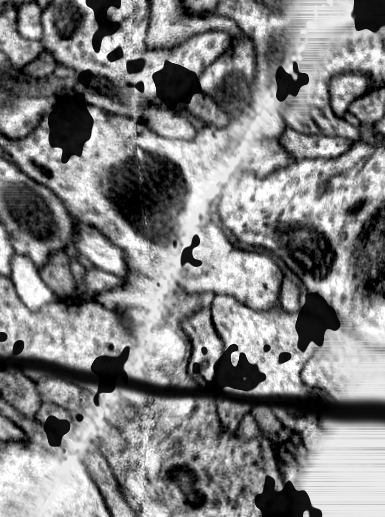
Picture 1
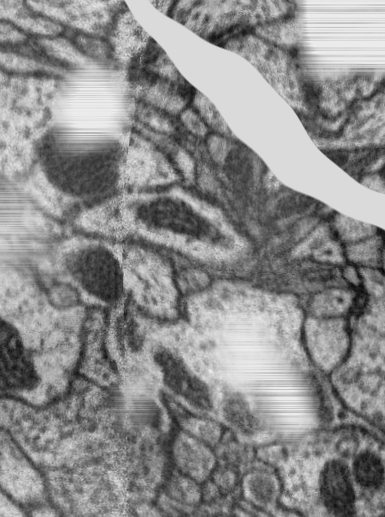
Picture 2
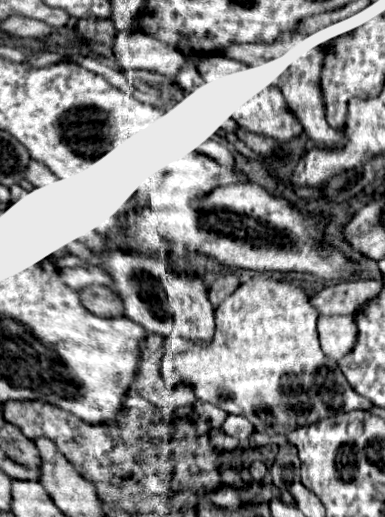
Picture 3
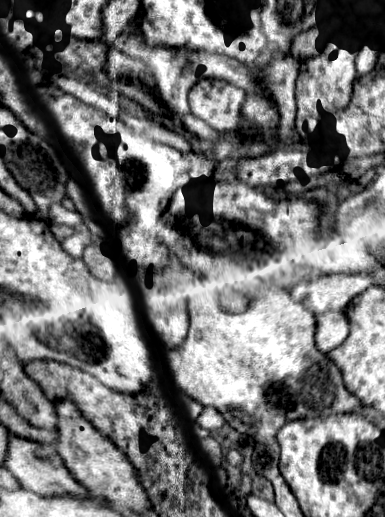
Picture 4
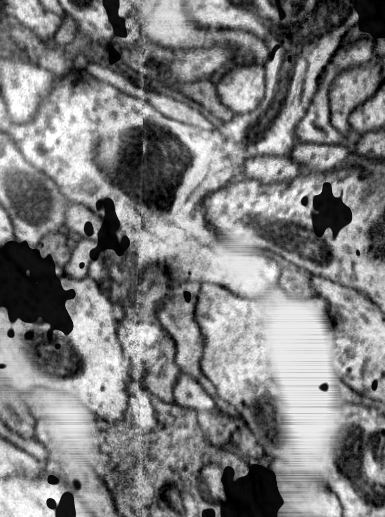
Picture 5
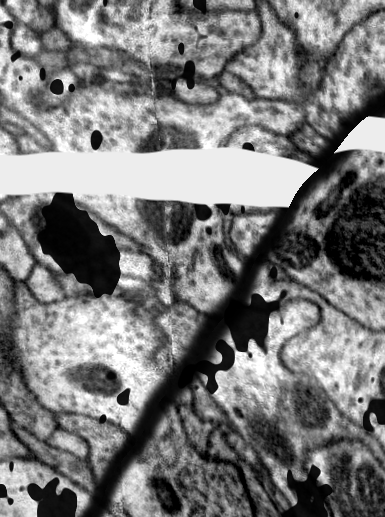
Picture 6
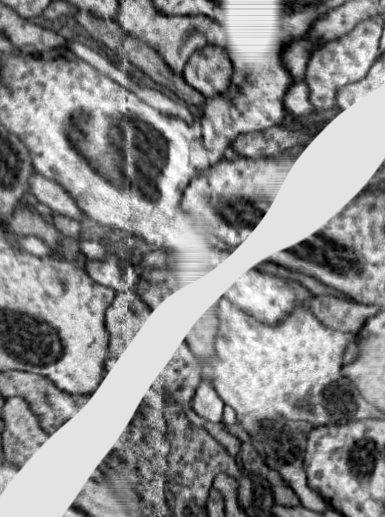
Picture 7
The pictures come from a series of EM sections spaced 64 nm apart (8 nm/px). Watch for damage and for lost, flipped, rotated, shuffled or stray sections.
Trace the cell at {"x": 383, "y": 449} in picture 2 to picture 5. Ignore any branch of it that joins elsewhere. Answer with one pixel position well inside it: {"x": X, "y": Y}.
{"x": 355, "y": 450}

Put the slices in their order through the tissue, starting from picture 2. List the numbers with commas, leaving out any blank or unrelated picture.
2, 3, 4, 7, 5, 1, 6

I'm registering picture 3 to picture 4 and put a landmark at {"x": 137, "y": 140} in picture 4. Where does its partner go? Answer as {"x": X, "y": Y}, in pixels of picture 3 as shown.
{"x": 150, "y": 110}

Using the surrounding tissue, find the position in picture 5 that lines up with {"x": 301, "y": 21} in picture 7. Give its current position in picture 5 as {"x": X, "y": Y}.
{"x": 325, "y": 42}

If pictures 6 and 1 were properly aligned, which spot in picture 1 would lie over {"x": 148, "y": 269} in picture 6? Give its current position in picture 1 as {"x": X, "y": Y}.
{"x": 131, "y": 267}

